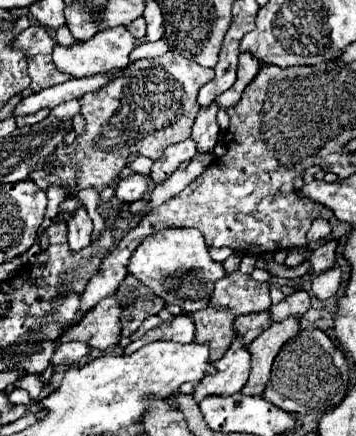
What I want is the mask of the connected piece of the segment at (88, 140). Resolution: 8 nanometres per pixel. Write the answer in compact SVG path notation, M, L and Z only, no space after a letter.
M165 54L161 58L139 60L135 64L129 64L125 70L125 76L129 76L131 80L117 78L117 80L109 82L105 88L101 88L99 92L85 94L83 98L79 98L83 118L87 120L85 134L77 136L71 146L59 144L57 150L31 172L29 178L39 188L47 188L49 184L61 184L67 188L67 192L71 196L75 196L75 192L79 192L81 188L87 188L87 186L95 186L97 190L103 190L105 186L117 184L117 176L121 174L127 158L133 152L149 156L151 160L157 160L163 154L165 146L181 142L187 136L191 136L191 126L193 126L195 116L199 112L197 92L203 84L213 80L215 72L213 72L213 68L203 68L203 66L183 58L181 54Z

